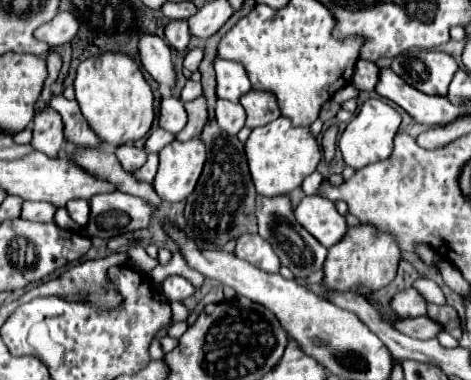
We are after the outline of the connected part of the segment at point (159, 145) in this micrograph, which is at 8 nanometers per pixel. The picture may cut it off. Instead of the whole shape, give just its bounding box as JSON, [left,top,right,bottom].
[146,129,176,153]

